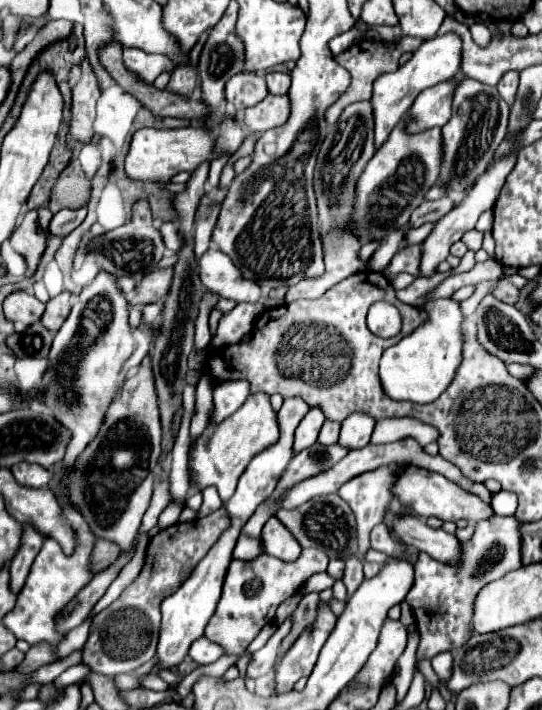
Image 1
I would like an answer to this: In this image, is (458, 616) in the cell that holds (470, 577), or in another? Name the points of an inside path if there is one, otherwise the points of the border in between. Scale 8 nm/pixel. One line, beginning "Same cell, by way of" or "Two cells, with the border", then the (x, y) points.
Same cell, by way of (466, 597)

